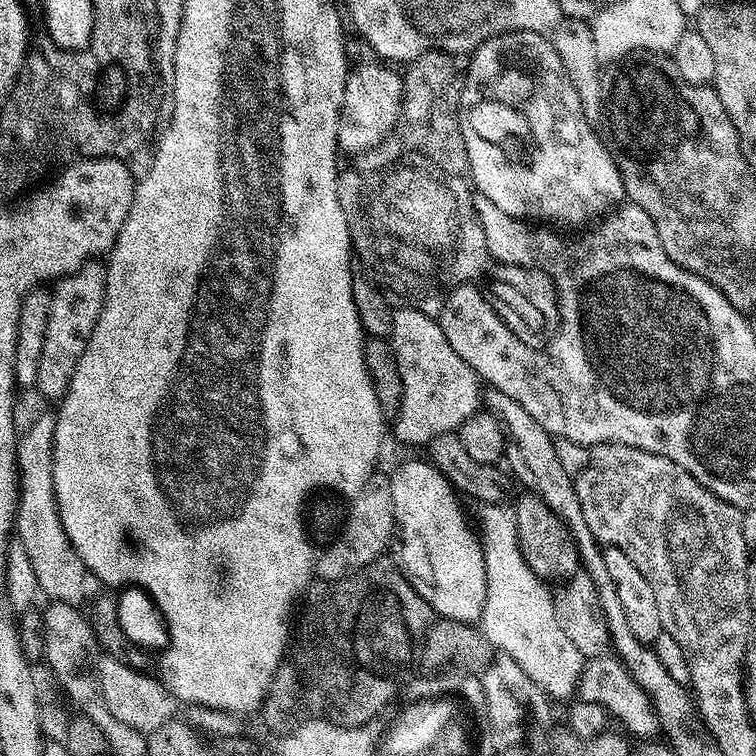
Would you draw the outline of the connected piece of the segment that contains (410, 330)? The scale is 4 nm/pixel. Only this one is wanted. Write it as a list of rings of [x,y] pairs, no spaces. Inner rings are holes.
[[[400,306],[392,314],[392,334],[390,337],[392,353],[398,362],[398,374],[402,374],[402,402],[400,410],[394,417],[396,436],[404,444],[420,444],[427,446],[434,438],[447,432],[455,433],[466,418],[482,408],[482,381],[475,370],[458,354],[454,354],[454,346],[446,342],[446,334],[442,334],[439,319],[419,312],[411,306]]]

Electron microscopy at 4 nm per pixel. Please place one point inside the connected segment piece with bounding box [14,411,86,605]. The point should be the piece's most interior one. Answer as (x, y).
(58, 571)

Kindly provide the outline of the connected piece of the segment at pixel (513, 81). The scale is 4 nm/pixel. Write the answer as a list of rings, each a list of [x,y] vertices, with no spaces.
[[[504,32],[501,36],[492,36],[486,42],[478,45],[475,52],[471,53],[469,60],[472,61],[468,64],[468,72],[466,71],[464,76],[464,89],[460,95],[460,125],[462,126],[462,138],[466,138],[470,180],[479,195],[490,198],[490,202],[494,202],[494,206],[498,206],[498,210],[506,210],[506,214],[519,220],[529,222],[561,220],[564,224],[585,223],[584,225],[611,213],[625,199],[624,183],[620,177],[618,166],[612,155],[608,153],[607,143],[601,137],[600,140],[596,137],[596,132],[592,129],[595,128],[593,121],[584,117],[582,102],[578,102],[578,90],[574,90],[574,86],[562,66],[562,58],[558,58],[551,39],[547,35],[539,32]]]

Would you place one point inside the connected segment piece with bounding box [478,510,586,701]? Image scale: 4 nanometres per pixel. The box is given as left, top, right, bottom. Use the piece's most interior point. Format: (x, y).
(519, 618)

